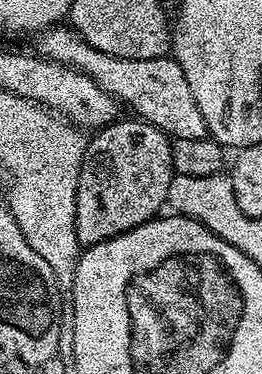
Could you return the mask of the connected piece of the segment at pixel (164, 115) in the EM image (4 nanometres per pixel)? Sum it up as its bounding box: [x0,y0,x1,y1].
[39,26,209,141]

